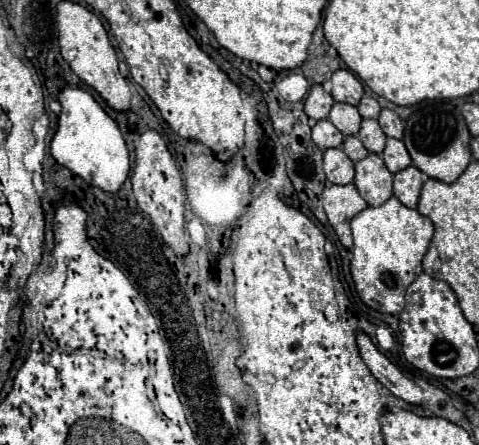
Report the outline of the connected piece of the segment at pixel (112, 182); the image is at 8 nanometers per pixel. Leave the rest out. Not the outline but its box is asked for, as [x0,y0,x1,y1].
[49,86,131,194]

